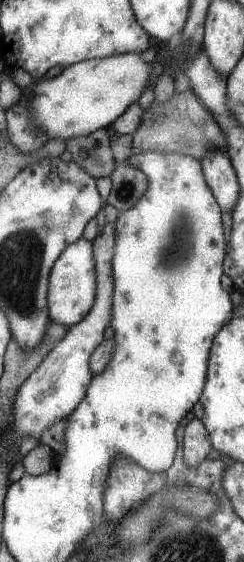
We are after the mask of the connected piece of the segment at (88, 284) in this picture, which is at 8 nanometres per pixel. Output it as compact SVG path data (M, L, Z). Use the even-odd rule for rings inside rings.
M76 241L74 245L68 245L68 249L54 262L47 295L48 315L52 322L70 327L82 321L91 311L98 288L94 249L95 245L91 241Z

